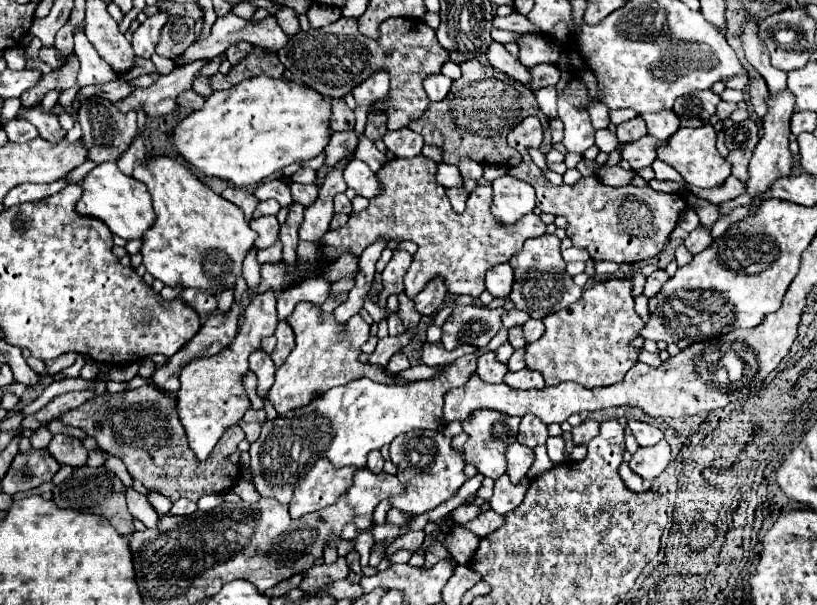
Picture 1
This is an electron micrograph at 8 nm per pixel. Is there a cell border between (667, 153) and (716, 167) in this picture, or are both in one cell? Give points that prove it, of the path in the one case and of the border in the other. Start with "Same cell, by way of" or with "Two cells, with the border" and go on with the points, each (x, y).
Same cell, by way of (712, 161)

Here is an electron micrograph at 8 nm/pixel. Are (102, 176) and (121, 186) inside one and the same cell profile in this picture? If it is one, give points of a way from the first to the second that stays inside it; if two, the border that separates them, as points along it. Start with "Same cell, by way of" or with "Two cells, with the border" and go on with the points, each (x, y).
Same cell, by way of (112, 184)

